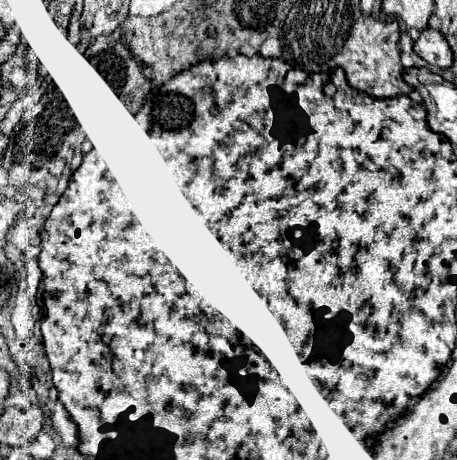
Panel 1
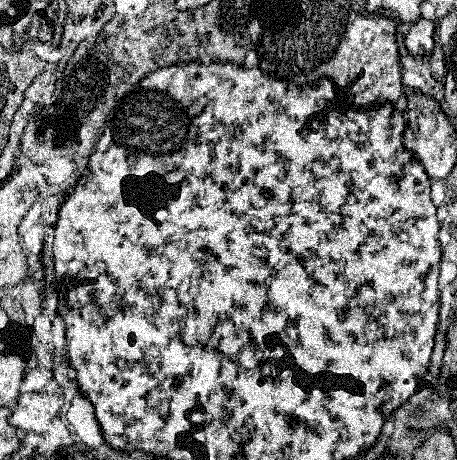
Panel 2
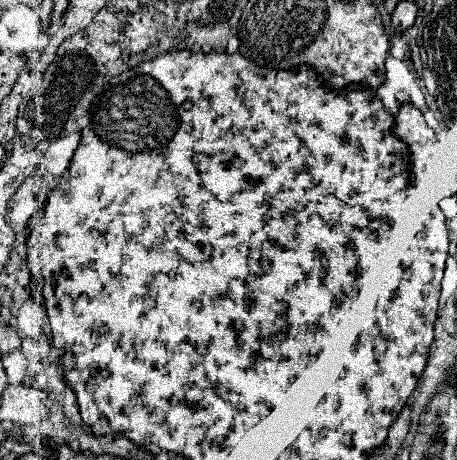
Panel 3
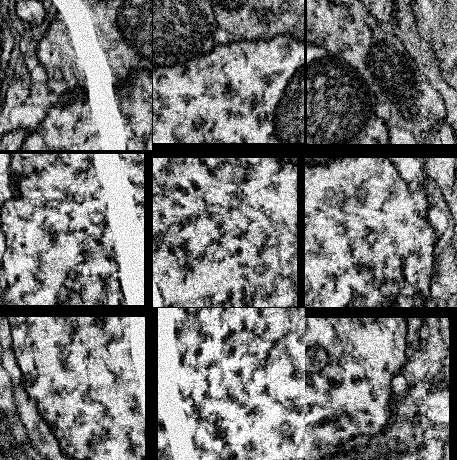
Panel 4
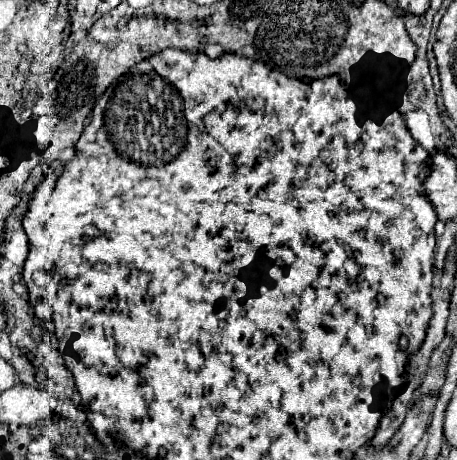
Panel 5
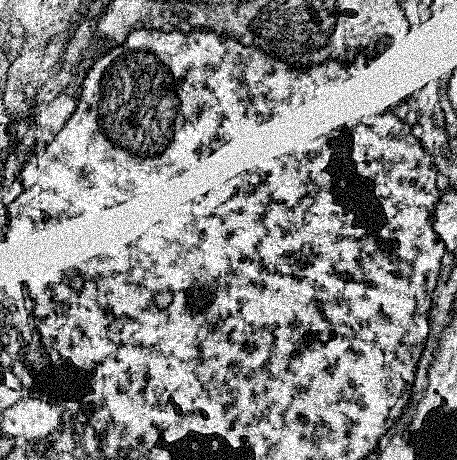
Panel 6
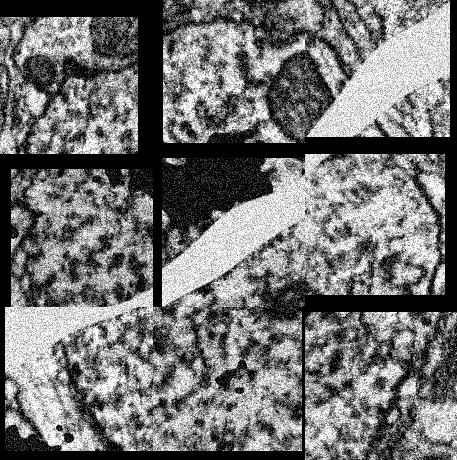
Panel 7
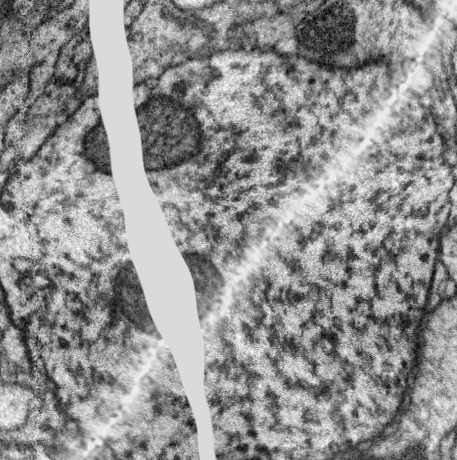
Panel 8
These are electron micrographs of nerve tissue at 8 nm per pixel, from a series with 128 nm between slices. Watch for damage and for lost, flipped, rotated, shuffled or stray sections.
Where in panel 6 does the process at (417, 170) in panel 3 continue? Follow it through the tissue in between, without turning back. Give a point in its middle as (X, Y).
(452, 211)

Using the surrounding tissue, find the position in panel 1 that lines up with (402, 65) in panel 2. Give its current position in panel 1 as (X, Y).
(410, 60)

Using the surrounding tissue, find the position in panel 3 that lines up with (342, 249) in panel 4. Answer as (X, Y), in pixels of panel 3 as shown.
(110, 240)

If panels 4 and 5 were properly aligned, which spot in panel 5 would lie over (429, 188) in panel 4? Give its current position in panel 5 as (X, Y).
(38, 188)

